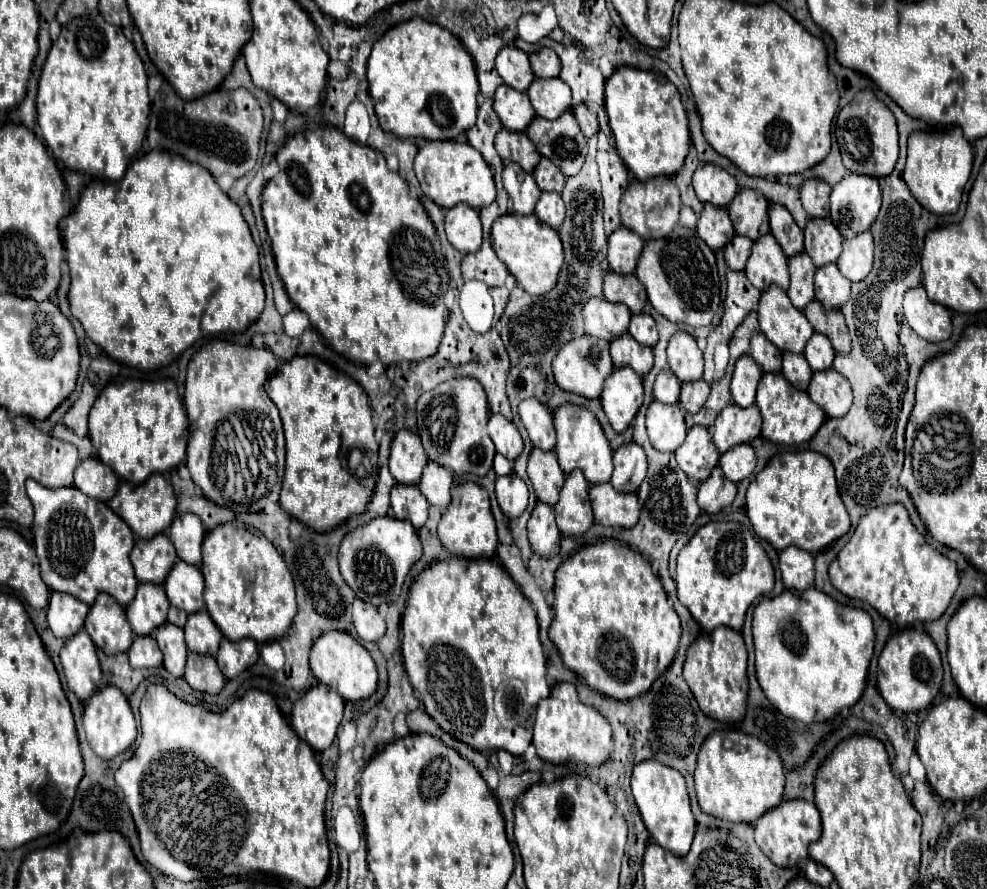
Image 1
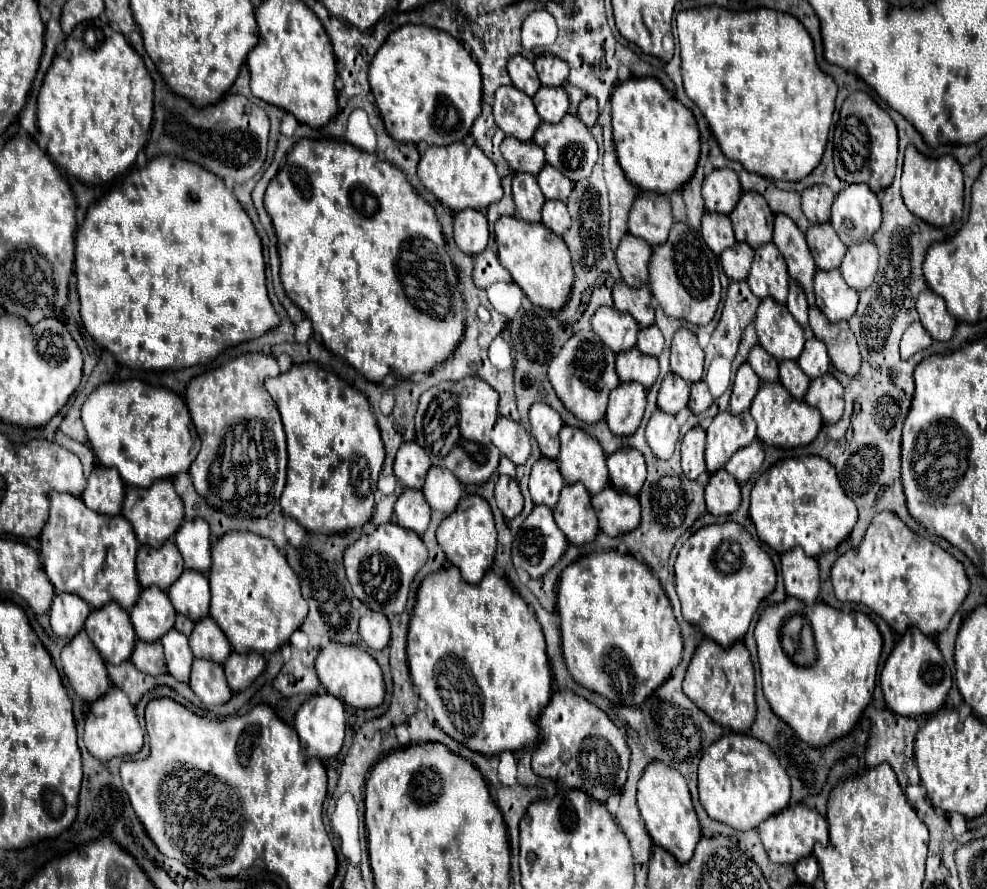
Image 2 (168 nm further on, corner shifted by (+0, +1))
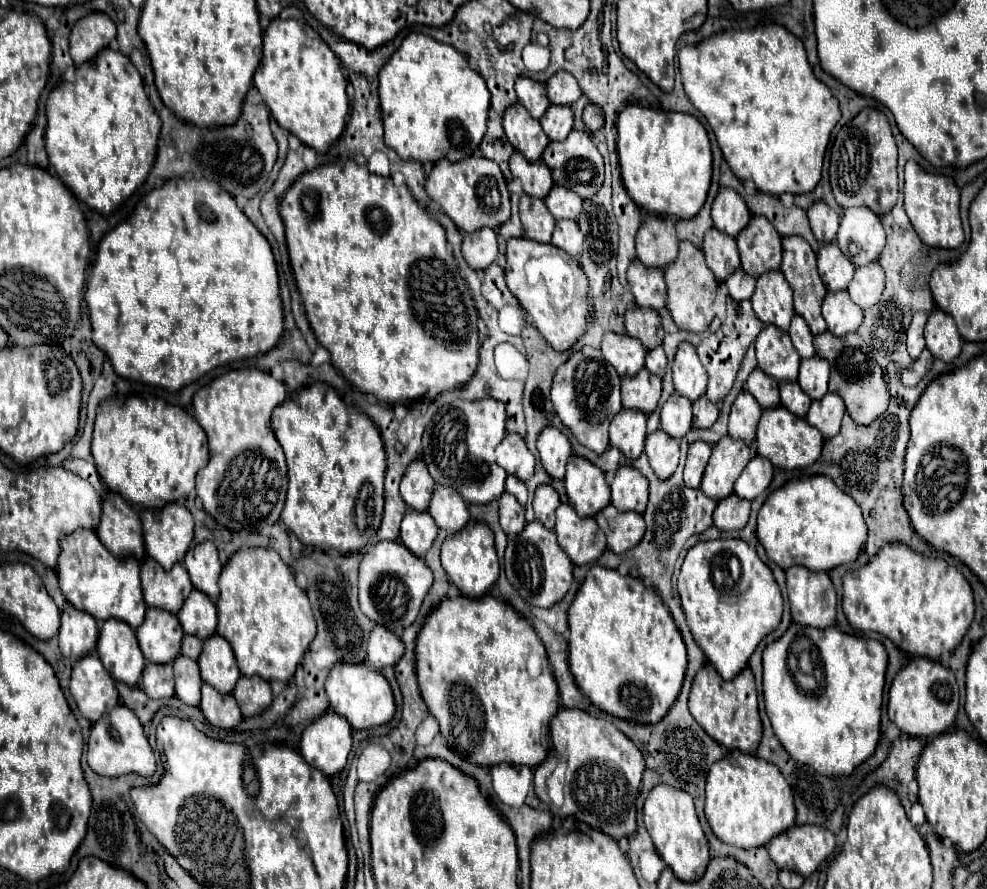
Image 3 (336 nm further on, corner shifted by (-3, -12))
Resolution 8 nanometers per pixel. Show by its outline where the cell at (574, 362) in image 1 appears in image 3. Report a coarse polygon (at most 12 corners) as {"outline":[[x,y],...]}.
{"outline":[[583,346],[553,376],[557,416],[583,446],[607,450],[621,378]]}

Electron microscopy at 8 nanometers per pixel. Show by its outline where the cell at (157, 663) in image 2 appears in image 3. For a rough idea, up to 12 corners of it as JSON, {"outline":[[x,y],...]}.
{"outline":[[145,664],[141,688],[151,698],[173,696],[171,664]]}

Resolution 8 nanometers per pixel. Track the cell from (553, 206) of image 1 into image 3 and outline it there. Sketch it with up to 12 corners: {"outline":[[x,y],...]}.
{"outline":[[559,220],[551,242],[577,256],[583,234],[575,220]]}

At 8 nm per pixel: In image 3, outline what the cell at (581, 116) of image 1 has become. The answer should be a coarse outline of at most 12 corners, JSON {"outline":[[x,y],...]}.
{"outline":[[595,104],[583,110],[583,122],[589,132],[603,126],[603,112]]}

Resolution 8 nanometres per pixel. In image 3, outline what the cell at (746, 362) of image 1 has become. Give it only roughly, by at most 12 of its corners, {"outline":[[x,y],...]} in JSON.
{"outline":[[741,390],[729,414],[729,436],[751,444],[761,412]]}

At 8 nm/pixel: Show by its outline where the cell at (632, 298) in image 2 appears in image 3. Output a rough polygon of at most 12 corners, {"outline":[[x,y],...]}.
{"outline":[[629,308],[625,330],[651,350],[663,342],[651,308]]}

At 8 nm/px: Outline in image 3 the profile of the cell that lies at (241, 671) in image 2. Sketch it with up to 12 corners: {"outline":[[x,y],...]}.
{"outline":[[241,676],[233,696],[243,716],[265,710],[273,696],[269,682]]}

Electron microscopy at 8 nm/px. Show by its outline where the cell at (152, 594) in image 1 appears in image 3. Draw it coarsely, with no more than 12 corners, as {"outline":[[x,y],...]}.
{"outline":[[147,608],[135,634],[147,662],[181,652],[183,628],[163,608]]}

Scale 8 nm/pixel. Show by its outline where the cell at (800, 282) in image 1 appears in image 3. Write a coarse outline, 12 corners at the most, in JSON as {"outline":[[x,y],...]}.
{"outline":[[795,314],[789,336],[801,358],[813,358],[813,334]]}

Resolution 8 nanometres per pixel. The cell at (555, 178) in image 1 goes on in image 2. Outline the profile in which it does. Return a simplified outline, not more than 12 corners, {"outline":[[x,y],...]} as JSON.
{"outline":[[552,165],[540,171],[538,183],[546,199],[566,201],[574,181]]}

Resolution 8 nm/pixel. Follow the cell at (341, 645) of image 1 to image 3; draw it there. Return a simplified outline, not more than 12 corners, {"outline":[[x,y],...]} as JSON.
{"outline":[[337,662],[325,692],[355,730],[395,714],[389,682],[367,664]]}

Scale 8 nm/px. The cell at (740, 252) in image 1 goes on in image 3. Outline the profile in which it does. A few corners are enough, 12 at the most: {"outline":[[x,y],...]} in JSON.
{"outline":[[743,268],[727,276],[725,286],[733,300],[749,300],[755,276]]}

